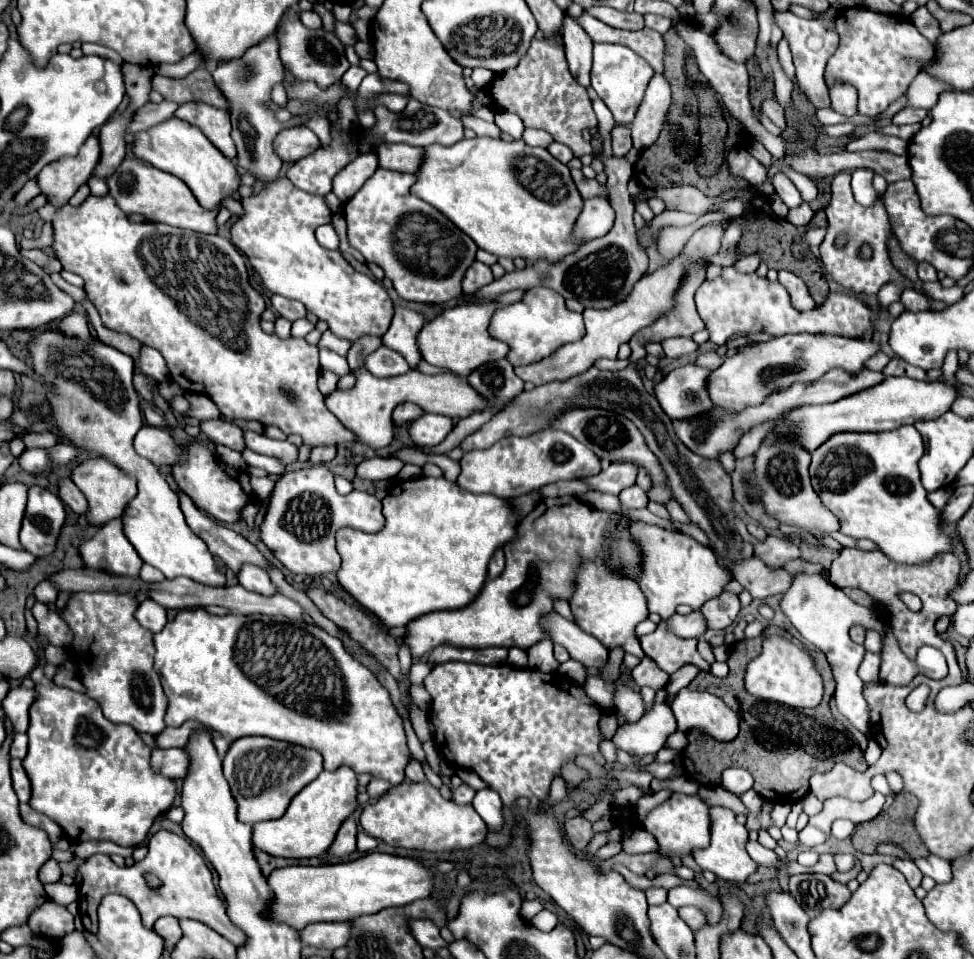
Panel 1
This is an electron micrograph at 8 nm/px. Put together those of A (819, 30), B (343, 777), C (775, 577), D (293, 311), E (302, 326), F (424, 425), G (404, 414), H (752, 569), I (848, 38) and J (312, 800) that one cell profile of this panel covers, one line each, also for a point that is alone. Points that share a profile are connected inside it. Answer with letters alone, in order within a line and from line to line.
A
B J
C H
D
E
F
G
I

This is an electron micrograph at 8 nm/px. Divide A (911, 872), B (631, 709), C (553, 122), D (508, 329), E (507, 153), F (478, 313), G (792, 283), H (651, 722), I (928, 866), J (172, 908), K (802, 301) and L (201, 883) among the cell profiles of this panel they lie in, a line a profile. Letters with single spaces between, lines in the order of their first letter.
A
B
C
D
E
F
G K
H
I
J L

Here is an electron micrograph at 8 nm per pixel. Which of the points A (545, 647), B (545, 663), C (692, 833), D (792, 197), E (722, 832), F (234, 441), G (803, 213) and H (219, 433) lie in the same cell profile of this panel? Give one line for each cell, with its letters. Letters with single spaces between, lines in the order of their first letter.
A B
C
D
E
F H
G

